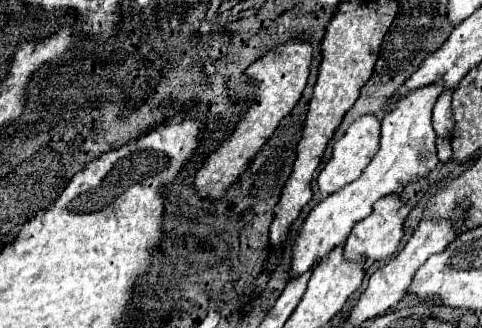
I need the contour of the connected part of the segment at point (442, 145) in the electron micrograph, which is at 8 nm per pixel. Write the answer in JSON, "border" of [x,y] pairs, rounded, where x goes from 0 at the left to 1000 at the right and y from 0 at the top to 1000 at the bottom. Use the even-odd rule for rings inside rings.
{"border":[[[907,421],[905,451],[911,491],[925,494],[934,488],[934,479],[938,473],[938,445],[934,427]]]}

